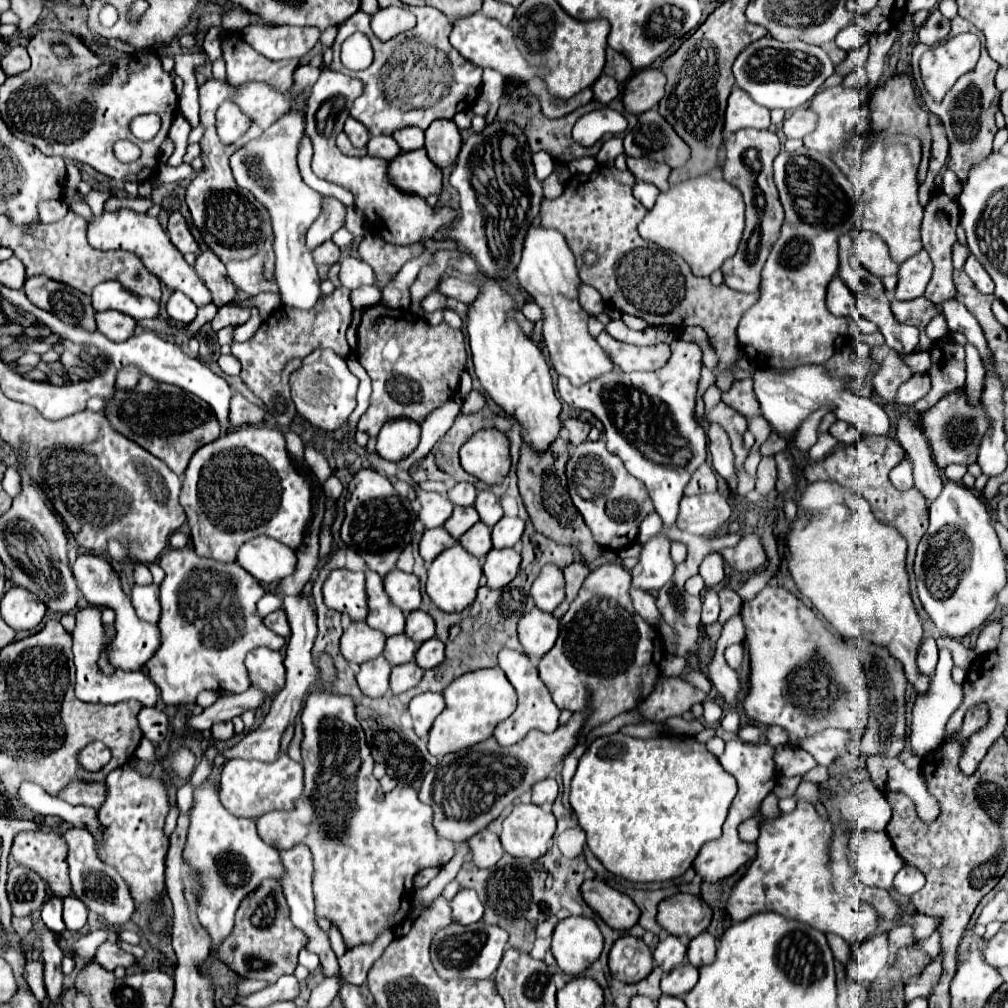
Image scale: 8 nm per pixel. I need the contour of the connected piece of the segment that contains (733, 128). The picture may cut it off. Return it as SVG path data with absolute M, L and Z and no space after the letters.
M734 87L728 99L728 109L724 117L724 131L736 133L738 129L768 129L770 127L770 111L748 97L740 87Z

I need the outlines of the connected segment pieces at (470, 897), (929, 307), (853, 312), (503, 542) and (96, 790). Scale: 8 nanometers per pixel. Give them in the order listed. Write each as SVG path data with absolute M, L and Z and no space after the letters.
M462 889L456 893L456 897L450 901L452 905L452 917L460 925L470 925L482 919L484 905L478 899L478 893L474 889Z
M918 297L918 299L910 299L910 301L892 301L892 313L896 315L896 319L900 323L906 325L916 325L920 331L924 331L924 327L928 325L928 321L932 321L940 311L938 305L928 301L926 297Z
M836 275L828 285L828 295L826 295L828 311L838 317L850 316L855 322L860 315L856 303L856 297L852 297L852 289L848 289L848 285Z
M502 517L492 527L492 543L494 549L514 547L524 533L524 521L520 517Z
M70 781L58 797L70 805L86 805L98 811L106 799L106 793L106 781Z

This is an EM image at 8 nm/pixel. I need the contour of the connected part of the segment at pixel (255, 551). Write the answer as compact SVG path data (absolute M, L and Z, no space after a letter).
M256 537L244 543L238 551L238 563L260 583L280 583L296 571L296 553L284 543Z

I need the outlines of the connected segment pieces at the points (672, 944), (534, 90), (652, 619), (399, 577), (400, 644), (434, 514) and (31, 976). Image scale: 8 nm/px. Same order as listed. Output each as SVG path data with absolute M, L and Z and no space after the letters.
M668 935L666 939L662 939L658 943L658 947L654 949L654 961L658 963L658 967L662 971L672 971L674 967L678 967L682 961L686 959L686 943L682 943L680 937Z
M532 79L532 81L528 83L528 91L538 97L540 105L542 105L542 113L544 113L546 117L564 117L564 115L572 113L574 109L586 105L586 103L592 101L592 97L594 97L592 89L584 89L584 91L576 93L576 95L570 97L570 99L558 99L558 97L554 97L554 95L550 95L548 89L542 87L542 83L540 83L538 79Z
M630 589L630 597L632 597L632 605L636 609L636 613L640 613L652 627L658 625L658 609L654 603L654 597L650 593L646 593L644 589Z
M400 569L390 571L384 577L384 589L394 605L398 605L404 613L416 611L420 607L420 581L412 573L404 573Z
M394 635L386 639L386 649L384 649L384 657L392 663L392 665L402 665L402 663L410 663L414 661L416 655L416 643L406 635Z
M418 491L418 499L422 503L422 511L420 511L420 519L424 521L426 529L432 527L440 527L446 523L446 519L452 515L452 501L448 501L446 495L440 493L426 493L426 491Z
M28 961L24 967L24 979L32 993L36 995L38 1001L46 999L46 989L44 989L43 963L40 961Z

